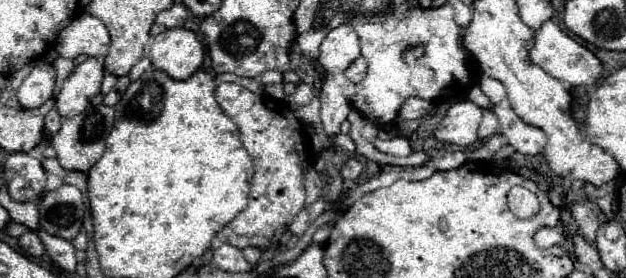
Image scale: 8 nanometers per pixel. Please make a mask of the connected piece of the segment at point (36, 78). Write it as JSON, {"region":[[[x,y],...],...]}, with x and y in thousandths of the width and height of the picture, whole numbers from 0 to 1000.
{"region":[[[59,234],[37,306],[27,320],[27,363],[40,392],[65,385],[85,335],[88,313],[88,248],[85,234]]]}

